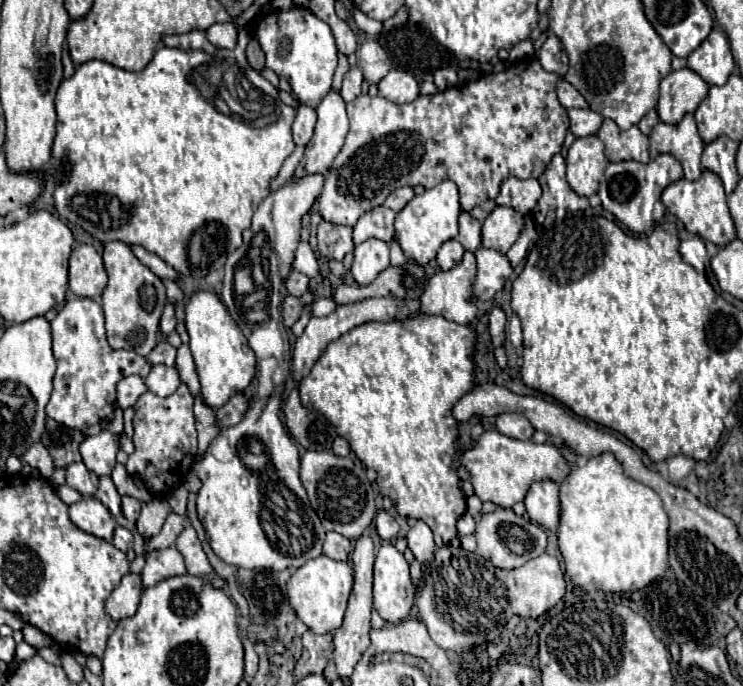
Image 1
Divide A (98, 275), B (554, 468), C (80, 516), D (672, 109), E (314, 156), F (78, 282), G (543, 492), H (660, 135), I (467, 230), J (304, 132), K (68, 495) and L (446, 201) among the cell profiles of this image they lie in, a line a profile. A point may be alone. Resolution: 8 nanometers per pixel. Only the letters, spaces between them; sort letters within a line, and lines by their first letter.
A F
B
C
D
E
G
H
I
J
K
L

